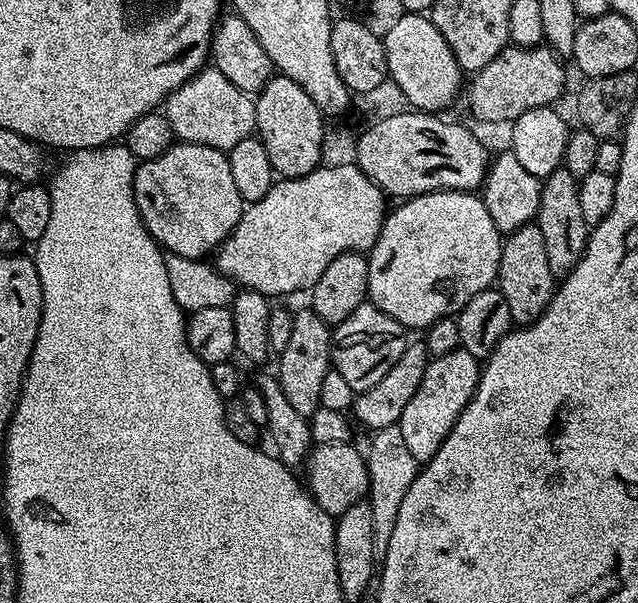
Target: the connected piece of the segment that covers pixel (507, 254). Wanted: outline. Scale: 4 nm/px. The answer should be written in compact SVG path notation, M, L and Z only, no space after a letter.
M537 222L525 223L503 238L496 287L502 292L504 301L508 301L510 318L515 324L534 323L542 316L544 309L548 309L556 290L556 276L548 265L544 233L540 233Z

